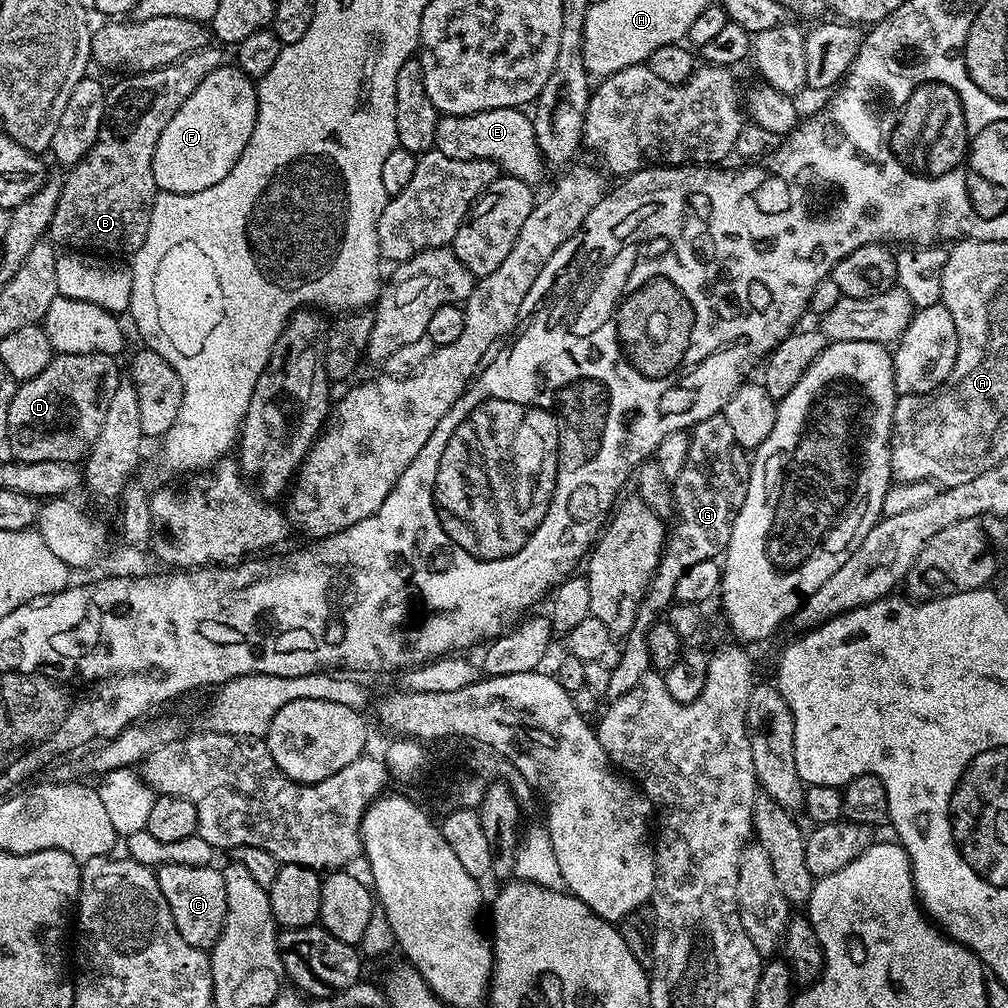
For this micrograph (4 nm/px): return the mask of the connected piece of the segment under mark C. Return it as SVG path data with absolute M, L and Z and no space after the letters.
M161 863L155 869L156 881L162 890L162 898L166 898L166 906L170 906L170 914L174 914L174 926L178 926L178 934L190 942L190 946L211 950L218 942L224 929L226 918L226 882L223 871L219 867L206 864L166 864Z

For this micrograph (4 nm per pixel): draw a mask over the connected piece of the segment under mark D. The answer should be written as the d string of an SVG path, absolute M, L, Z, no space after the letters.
M95 352L94 354L56 354L34 378L17 383L16 393L10 402L8 411L8 439L6 447L13 452L15 459L22 464L30 462L62 462L76 464L87 457L94 446L94 438L98 438L98 430L102 430L102 418L106 418L106 406L110 406L110 398L114 398L114 390L118 390L122 373L117 357Z

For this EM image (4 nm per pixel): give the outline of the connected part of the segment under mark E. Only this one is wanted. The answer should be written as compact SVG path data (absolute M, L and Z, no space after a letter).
M520 108L482 110L461 116L441 115L436 131L435 151L446 154L446 158L492 160L507 175L533 186L539 185L546 169L546 161L536 141L529 113Z

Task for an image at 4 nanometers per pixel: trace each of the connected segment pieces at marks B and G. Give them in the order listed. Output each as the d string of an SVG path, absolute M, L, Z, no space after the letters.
M209 46L198 52L189 52L179 62L168 64L165 68L153 68L151 72L125 75L125 80L118 81L113 88L109 87L105 91L104 121L96 144L79 162L71 165L69 172L72 173L64 176L62 194L58 198L50 229L50 240L53 245L67 246L72 250L95 250L100 254L134 254L144 245L158 191L152 169L158 138L162 130L166 130L166 122L174 118L179 107L190 98L190 94L198 88L198 84L206 78L208 72L225 63L223 51L225 52L223 47Z
M724 415L711 416L702 422L692 425L688 438L690 450L686 454L686 466L682 466L682 474L674 481L674 496L676 492L676 525L671 525L667 533L664 549L660 555L658 566L650 578L648 587L644 589L644 597L638 606L638 614L634 614L634 626L629 630L623 641L618 658L618 666L610 668L610 686L607 690L609 697L615 698L634 690L638 682L652 668L652 659L648 649L648 628L654 626L672 607L676 600L678 581L682 574L694 566L694 562L706 562L723 557L730 542L730 534L734 530L734 518L738 518L738 510L742 510L742 502L746 502L748 489L748 473L750 471L750 456L743 446L734 438L730 422Z

